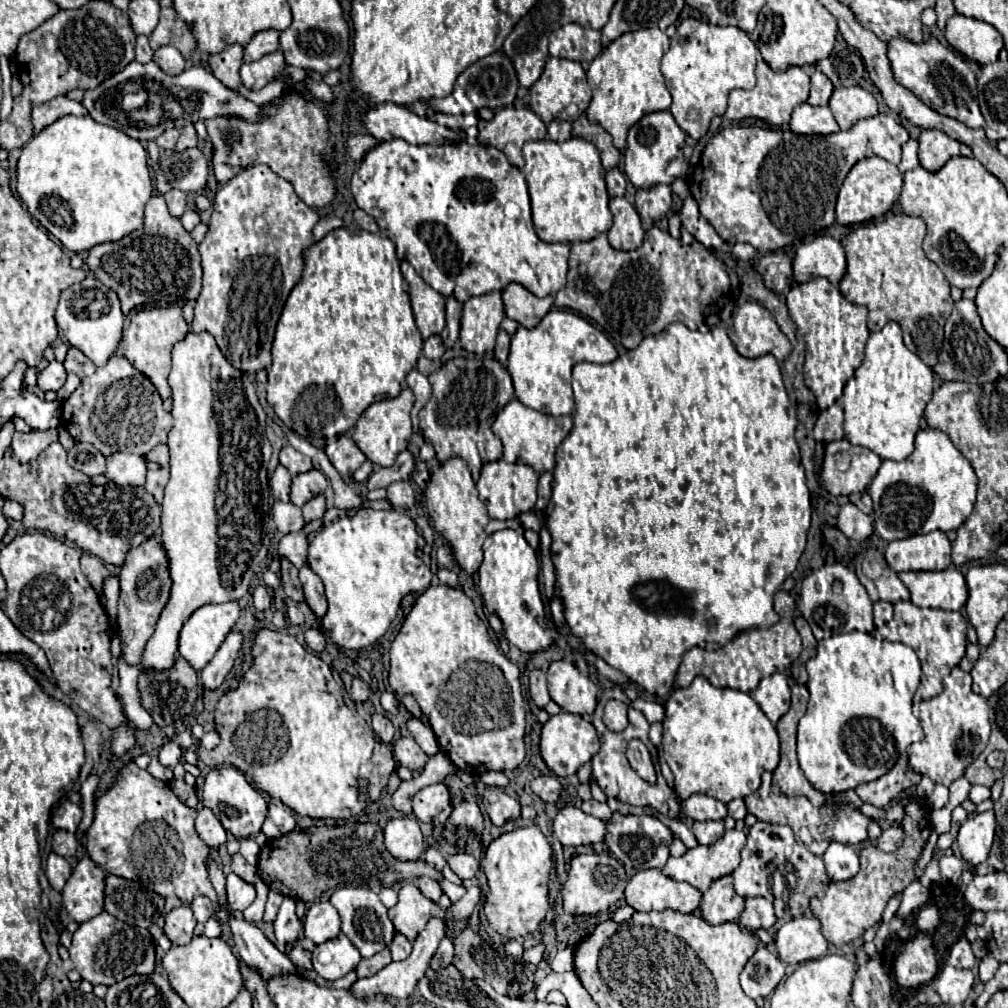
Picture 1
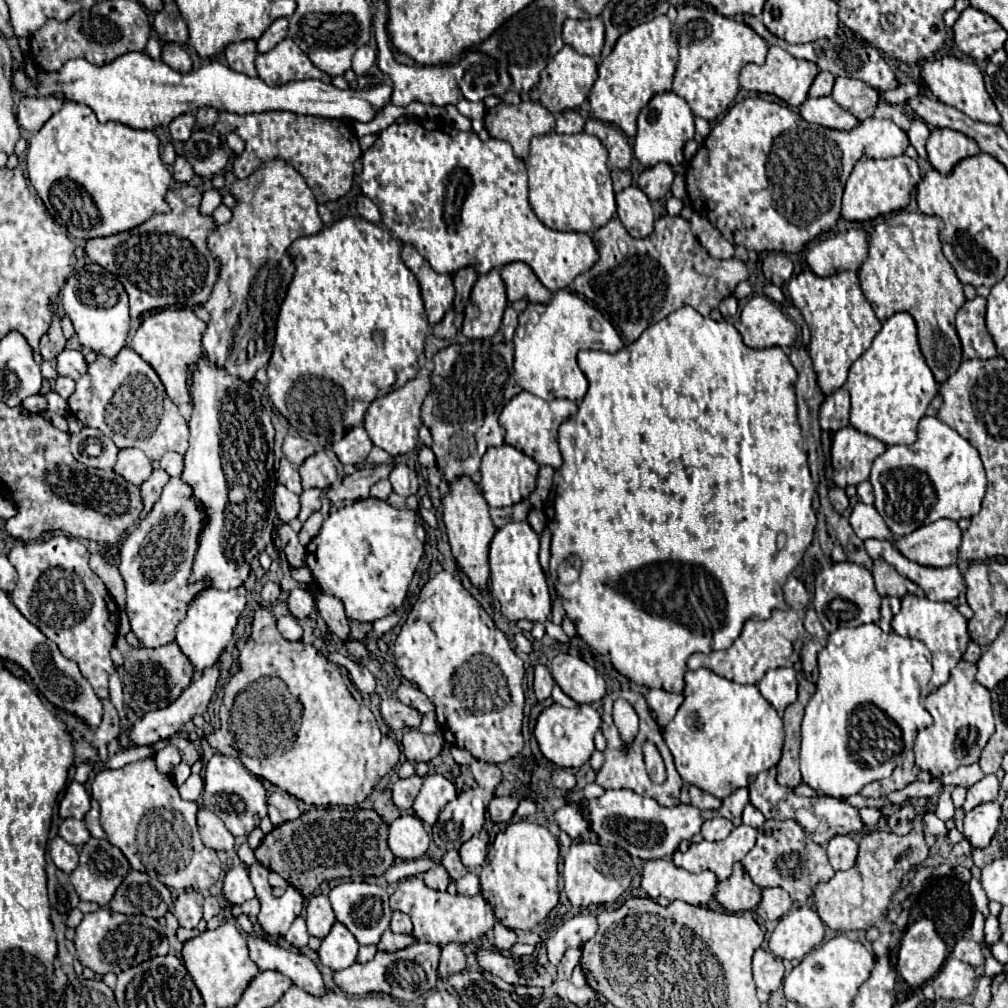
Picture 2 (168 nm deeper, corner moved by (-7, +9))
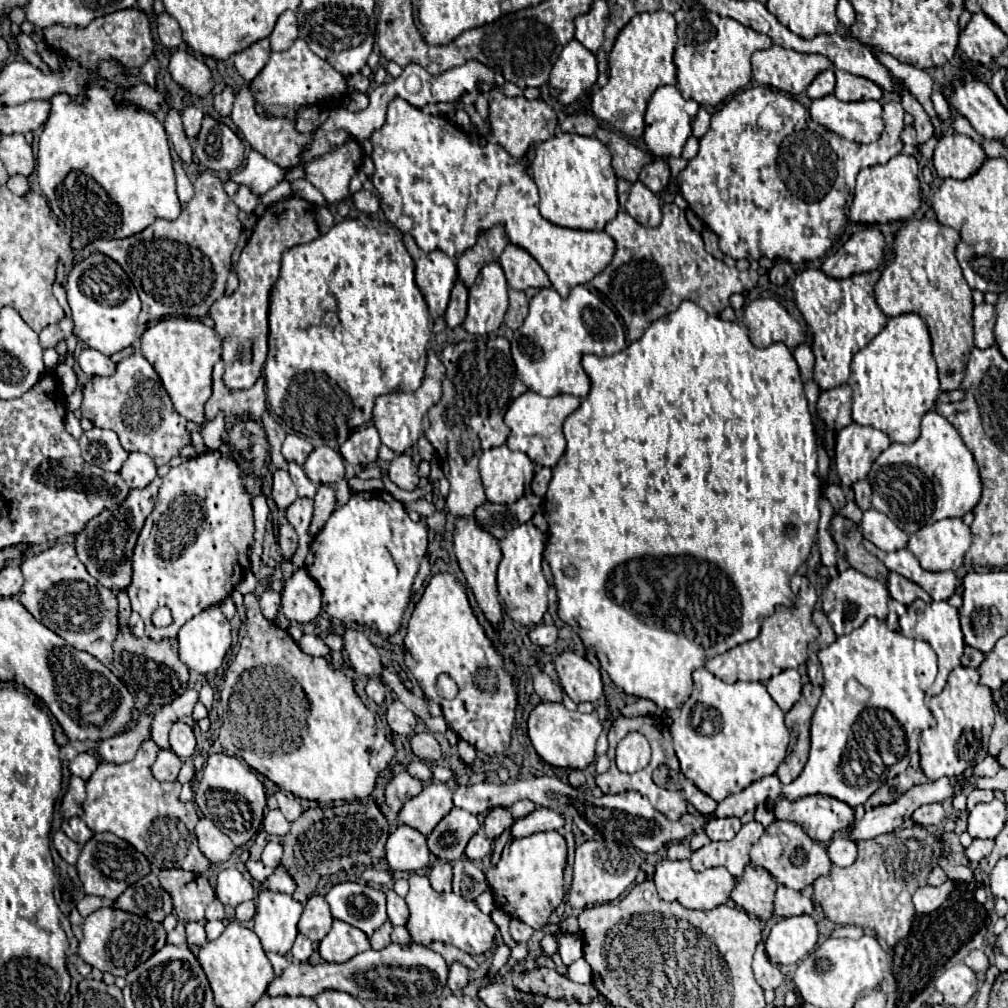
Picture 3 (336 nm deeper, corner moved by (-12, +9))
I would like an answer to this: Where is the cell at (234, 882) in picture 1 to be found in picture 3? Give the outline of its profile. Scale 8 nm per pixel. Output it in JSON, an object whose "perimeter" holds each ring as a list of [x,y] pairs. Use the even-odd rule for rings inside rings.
{"perimeter":[[[224,869],[216,879],[216,897],[224,905],[240,905],[256,897],[252,881],[248,881],[238,869]]]}

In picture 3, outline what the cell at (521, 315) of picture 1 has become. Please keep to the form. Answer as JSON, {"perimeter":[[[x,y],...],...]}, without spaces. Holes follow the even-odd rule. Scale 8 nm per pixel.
{"perimeter":[[[508,245],[504,249],[504,253],[500,255],[500,265],[504,269],[510,289],[526,291],[528,287],[534,289],[550,287],[550,279],[544,273],[544,269],[538,265],[538,261],[528,251],[516,245]]]}

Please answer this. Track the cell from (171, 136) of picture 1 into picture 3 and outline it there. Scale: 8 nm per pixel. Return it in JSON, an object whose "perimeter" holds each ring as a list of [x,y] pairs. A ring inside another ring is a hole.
{"perimeter":[[[186,107],[182,111],[182,123],[184,123],[184,131],[186,131],[186,137],[196,137],[198,131],[200,131],[200,123],[202,123],[204,115],[198,107]]]}

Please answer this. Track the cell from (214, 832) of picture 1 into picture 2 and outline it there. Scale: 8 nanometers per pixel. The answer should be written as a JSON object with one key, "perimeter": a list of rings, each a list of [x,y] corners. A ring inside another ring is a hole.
{"perimeter":[[[201,809],[197,815],[197,827],[199,835],[205,847],[213,851],[231,851],[233,849],[233,835],[223,827],[223,821],[217,815],[211,815],[211,811]]]}

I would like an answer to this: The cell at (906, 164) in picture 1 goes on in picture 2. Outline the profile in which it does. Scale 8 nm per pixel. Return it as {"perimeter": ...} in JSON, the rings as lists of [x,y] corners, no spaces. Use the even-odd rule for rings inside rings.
{"perimeter":[[[913,119],[911,129],[909,129],[907,135],[909,135],[911,145],[917,149],[919,159],[925,161],[925,159],[927,159],[926,141],[927,137],[929,137],[929,127],[927,127],[927,123],[923,123],[923,119]]]}

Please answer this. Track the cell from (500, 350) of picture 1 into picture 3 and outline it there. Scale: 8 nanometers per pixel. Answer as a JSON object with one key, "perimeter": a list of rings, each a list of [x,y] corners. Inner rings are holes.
{"perimeter":[[[510,289],[510,305],[508,305],[508,313],[506,313],[506,325],[512,331],[516,331],[522,327],[526,315],[528,315],[528,299],[524,297],[524,291]]]}

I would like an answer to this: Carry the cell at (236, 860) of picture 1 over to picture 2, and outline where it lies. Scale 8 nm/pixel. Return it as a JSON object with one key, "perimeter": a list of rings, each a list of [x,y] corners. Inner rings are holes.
{"perimeter":[[[263,865],[249,867],[249,877],[261,903],[257,923],[269,937],[283,937],[295,917],[299,917],[303,911],[303,895],[299,895],[299,891],[289,885],[285,891],[285,899],[273,897],[271,885],[267,883],[267,873],[269,869],[265,869]]]}

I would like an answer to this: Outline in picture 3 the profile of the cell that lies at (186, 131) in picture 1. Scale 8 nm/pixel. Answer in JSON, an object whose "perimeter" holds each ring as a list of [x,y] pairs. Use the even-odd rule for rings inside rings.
{"perimeter":[[[224,89],[222,93],[214,95],[214,111],[220,117],[228,117],[232,113],[232,103],[234,103],[234,93],[232,89]]]}

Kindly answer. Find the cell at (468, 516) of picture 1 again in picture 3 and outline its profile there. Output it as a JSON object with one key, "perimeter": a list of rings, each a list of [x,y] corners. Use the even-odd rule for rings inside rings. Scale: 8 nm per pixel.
{"perimeter":[[[460,517],[460,519],[456,519],[456,527],[454,527],[454,553],[456,553],[462,573],[466,577],[466,583],[474,591],[474,597],[476,597],[480,609],[484,611],[486,619],[494,627],[498,627],[502,621],[502,609],[500,609],[500,599],[498,599],[498,591],[496,591],[496,569],[502,559],[498,539],[492,533],[484,531],[476,523],[474,517]]]}

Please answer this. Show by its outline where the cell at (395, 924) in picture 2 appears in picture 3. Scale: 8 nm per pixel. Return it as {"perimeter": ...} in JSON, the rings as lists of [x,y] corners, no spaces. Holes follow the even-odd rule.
{"perimeter":[[[392,889],[386,893],[386,897],[388,897],[388,919],[392,921],[392,925],[406,925],[408,915],[410,915],[406,901],[398,897]]]}

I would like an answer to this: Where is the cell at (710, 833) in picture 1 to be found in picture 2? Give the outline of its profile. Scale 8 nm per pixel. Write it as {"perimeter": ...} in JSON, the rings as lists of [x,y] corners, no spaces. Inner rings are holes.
{"perimeter":[[[713,817],[713,819],[705,821],[701,827],[701,835],[705,841],[721,841],[731,831],[733,831],[733,823],[729,819],[723,819],[723,817]]]}

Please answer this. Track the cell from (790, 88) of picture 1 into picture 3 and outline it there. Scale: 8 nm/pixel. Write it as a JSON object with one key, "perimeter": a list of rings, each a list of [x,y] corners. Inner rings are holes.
{"perimeter":[[[780,45],[752,55],[752,79],[790,95],[804,93],[814,77],[830,67],[832,63],[824,55],[804,55]]]}

